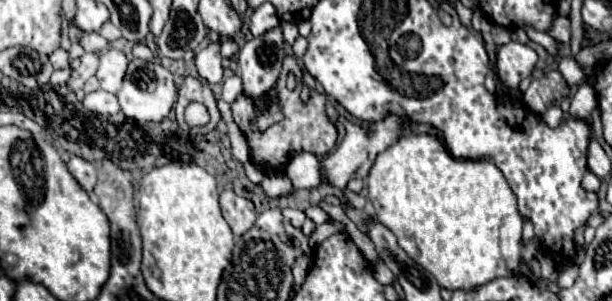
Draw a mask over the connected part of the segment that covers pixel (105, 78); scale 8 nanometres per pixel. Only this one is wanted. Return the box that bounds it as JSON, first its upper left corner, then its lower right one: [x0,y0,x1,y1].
[96,48,128,94]

